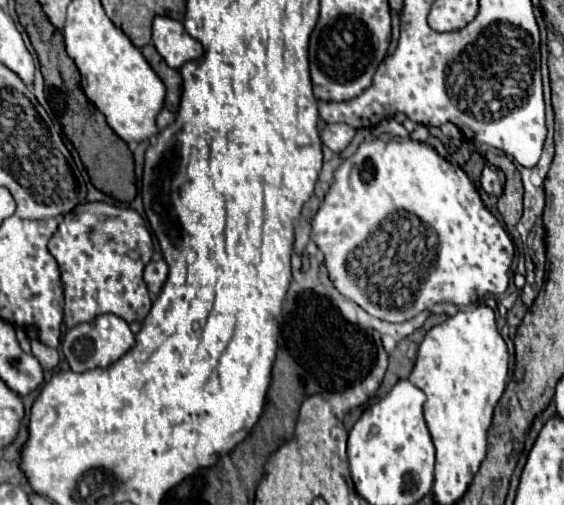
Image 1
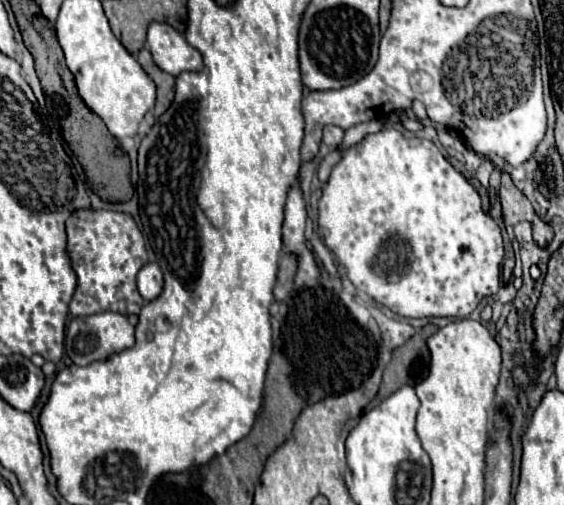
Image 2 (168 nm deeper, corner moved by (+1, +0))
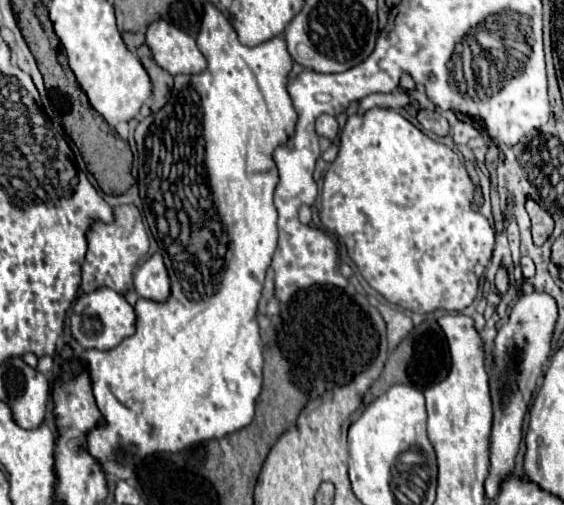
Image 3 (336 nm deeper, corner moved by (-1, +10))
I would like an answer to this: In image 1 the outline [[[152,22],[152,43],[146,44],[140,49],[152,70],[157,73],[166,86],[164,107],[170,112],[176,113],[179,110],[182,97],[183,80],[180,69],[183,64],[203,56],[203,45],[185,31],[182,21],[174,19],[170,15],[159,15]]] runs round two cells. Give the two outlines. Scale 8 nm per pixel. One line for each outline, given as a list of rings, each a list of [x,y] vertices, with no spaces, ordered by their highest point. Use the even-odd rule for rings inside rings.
[[[159,15],[152,22],[152,44],[170,68],[181,69],[183,64],[203,56],[203,45],[185,31],[182,21],[170,15]]]
[[[150,43],[140,47],[143,57],[146,58],[152,70],[161,78],[166,86],[166,97],[164,107],[170,112],[176,113],[179,110],[182,97],[183,80],[180,69],[170,68],[167,62],[155,49],[155,45]]]

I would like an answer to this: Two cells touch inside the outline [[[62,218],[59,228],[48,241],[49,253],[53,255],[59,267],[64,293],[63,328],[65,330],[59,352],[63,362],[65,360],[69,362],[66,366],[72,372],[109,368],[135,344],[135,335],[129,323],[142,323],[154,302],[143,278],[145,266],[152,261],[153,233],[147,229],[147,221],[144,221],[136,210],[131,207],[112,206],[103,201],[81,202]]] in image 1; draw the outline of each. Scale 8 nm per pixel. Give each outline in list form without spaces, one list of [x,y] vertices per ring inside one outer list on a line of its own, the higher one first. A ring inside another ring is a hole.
[[[103,201],[81,202],[62,218],[59,228],[48,241],[48,249],[59,267],[63,287],[63,328],[70,329],[79,324],[93,322],[103,314],[115,314],[128,323],[142,323],[154,302],[143,278],[144,268],[152,261],[154,251],[151,241],[153,233],[147,229],[147,221],[131,207],[121,208]]]
[[[103,314],[93,320],[65,329],[60,341],[59,352],[62,360],[69,362],[67,368],[72,372],[87,372],[95,368],[109,368],[111,364],[122,358],[135,344],[135,335],[129,323],[115,314]]]

